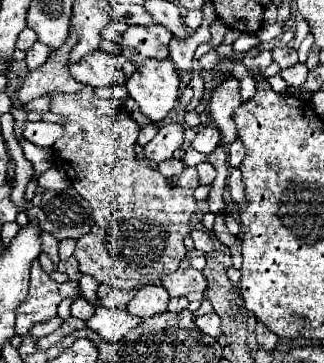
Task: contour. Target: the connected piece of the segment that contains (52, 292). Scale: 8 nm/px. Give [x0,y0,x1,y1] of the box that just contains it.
[16,259,78,335]

